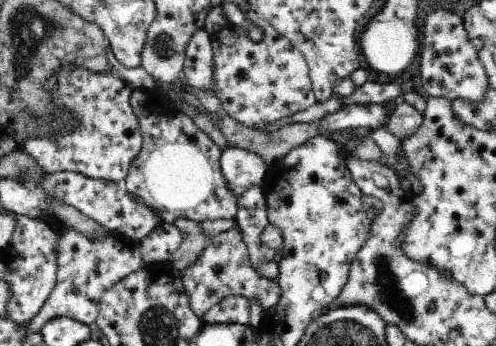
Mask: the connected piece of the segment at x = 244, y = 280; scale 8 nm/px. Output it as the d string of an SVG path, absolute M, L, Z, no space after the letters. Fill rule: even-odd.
M238 224L209 240L197 262L184 269L183 283L190 291L194 312L201 318L209 313L215 303L229 295L243 295L249 300L251 297L257 297L267 312L277 304L280 297L278 283L259 276L250 265L248 248Z

